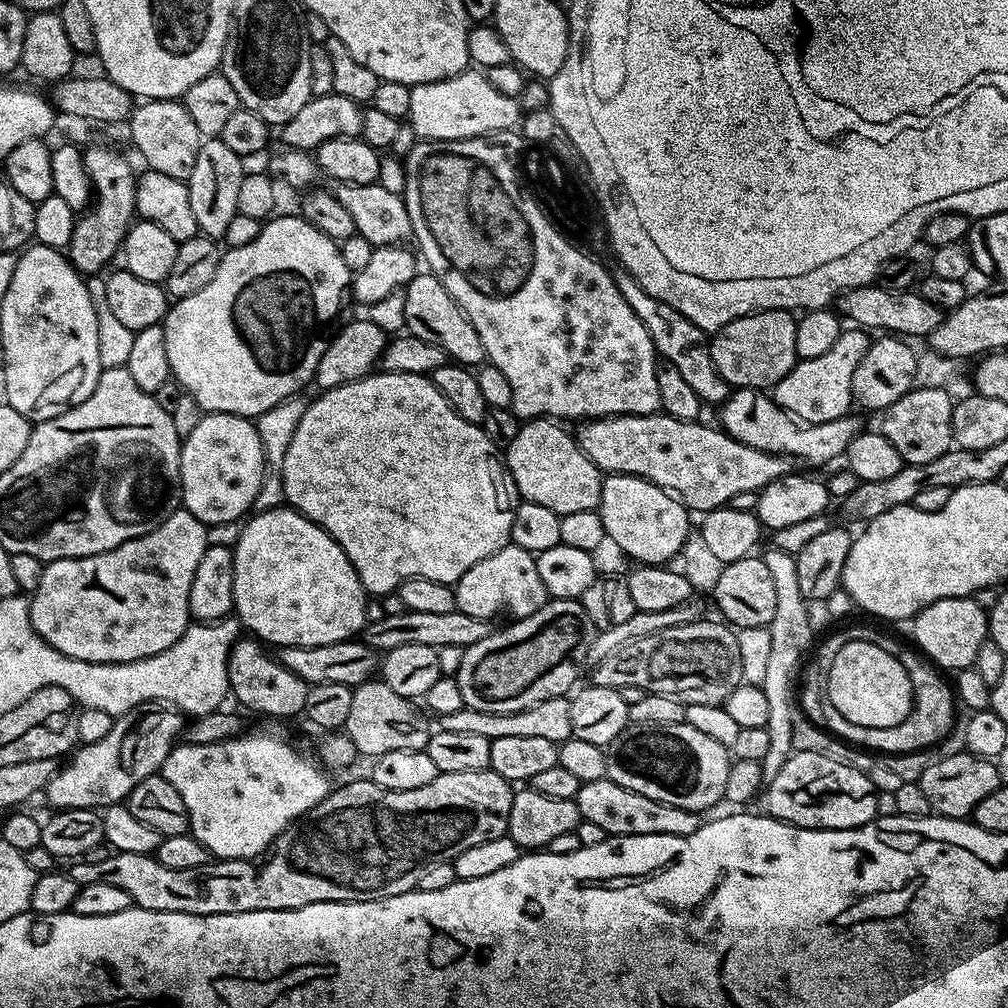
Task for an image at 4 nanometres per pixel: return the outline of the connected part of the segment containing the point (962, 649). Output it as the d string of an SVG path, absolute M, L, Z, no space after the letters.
M959 596L939 600L920 609L912 617L910 627L912 627L912 636L916 639L917 646L925 652L923 655L937 669L959 670L975 665L978 650L990 636L990 616L986 609L978 606L974 598Z

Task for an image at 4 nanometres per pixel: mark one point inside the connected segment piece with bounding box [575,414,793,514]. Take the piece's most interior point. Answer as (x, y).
(703, 468)

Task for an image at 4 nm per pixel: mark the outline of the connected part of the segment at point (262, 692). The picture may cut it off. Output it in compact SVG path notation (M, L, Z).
M241 638L232 646L228 656L228 687L231 699L260 716L300 716L306 706L306 694L310 685L298 674L286 670L279 659L268 652L261 641Z

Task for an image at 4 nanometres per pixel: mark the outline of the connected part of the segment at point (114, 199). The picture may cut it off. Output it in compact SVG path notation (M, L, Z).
M92 144L89 148L83 149L83 154L86 174L92 183L94 195L90 207L77 219L66 255L77 272L100 274L109 267L107 264L115 256L117 259L124 242L124 235L134 223L138 172L137 169L132 169L131 162L118 149L111 148L108 144Z

